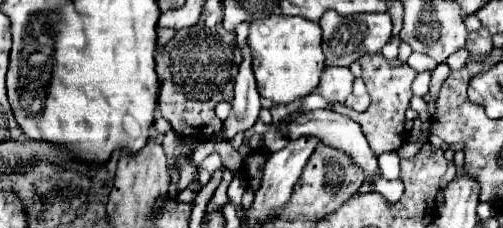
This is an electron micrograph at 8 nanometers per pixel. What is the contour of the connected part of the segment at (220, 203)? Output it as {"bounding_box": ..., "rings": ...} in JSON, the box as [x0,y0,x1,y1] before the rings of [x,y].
{"bounding_box":[207,172,233,212],"rings":[[[225,172],[219,190],[215,192],[215,196],[211,198],[211,202],[209,202],[209,206],[207,206],[209,212],[211,212],[211,210],[223,210],[223,206],[227,204],[227,184],[231,182],[231,178],[233,178],[233,174],[231,174],[231,172],[229,172],[229,174]]]}

